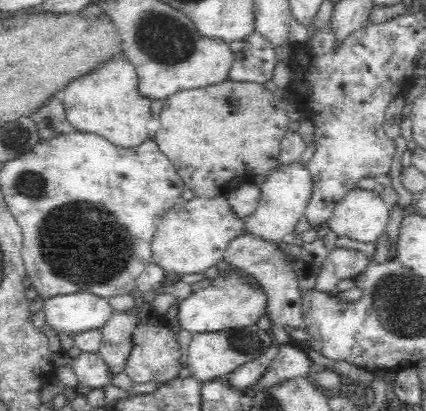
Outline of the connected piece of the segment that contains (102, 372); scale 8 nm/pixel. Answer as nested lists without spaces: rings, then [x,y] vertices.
[[[81,352],[78,357],[72,360],[70,365],[79,384],[90,388],[103,388],[111,384],[107,366],[99,353]]]

